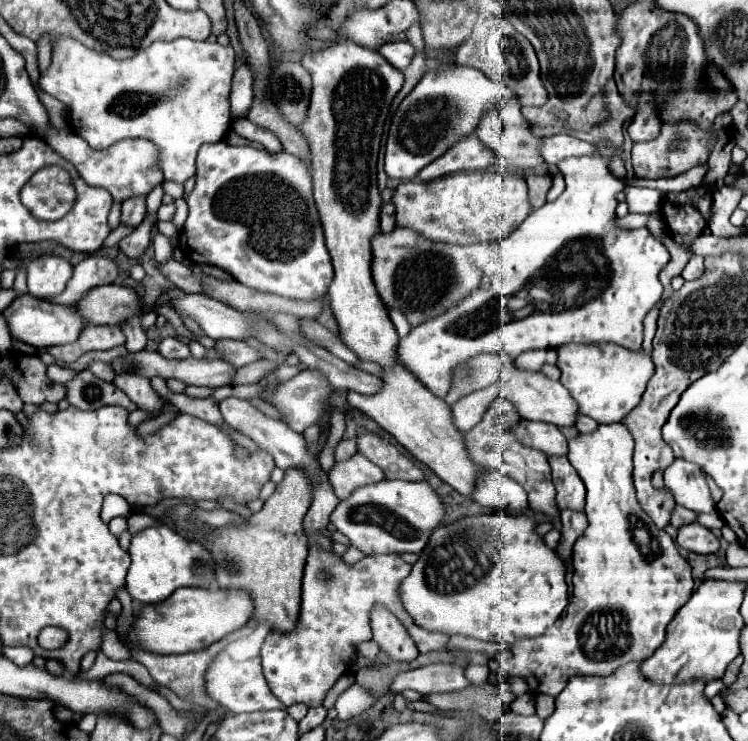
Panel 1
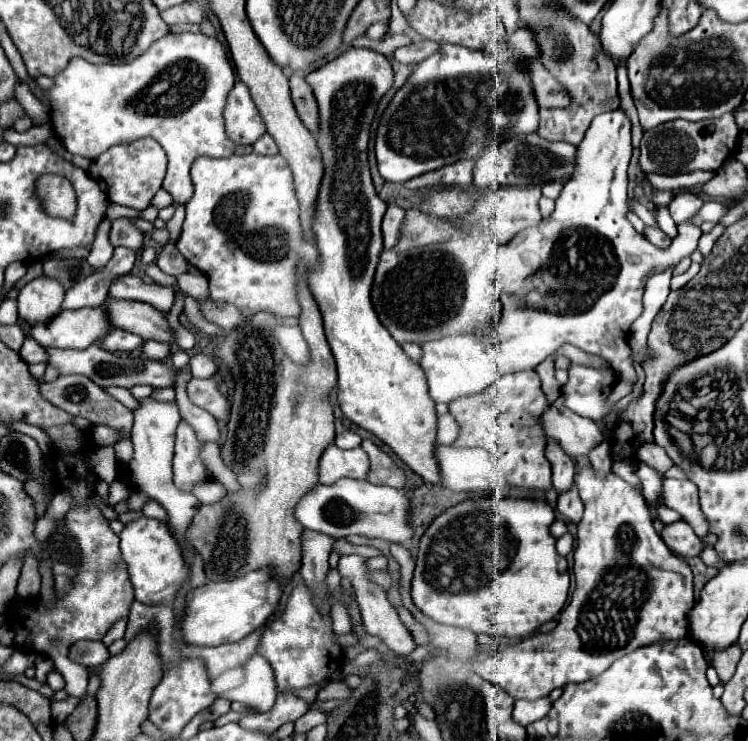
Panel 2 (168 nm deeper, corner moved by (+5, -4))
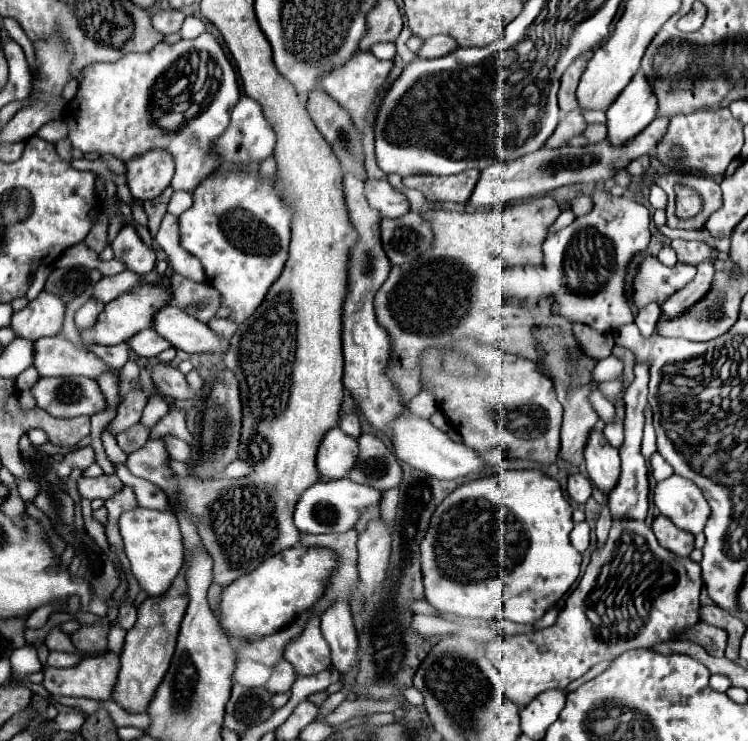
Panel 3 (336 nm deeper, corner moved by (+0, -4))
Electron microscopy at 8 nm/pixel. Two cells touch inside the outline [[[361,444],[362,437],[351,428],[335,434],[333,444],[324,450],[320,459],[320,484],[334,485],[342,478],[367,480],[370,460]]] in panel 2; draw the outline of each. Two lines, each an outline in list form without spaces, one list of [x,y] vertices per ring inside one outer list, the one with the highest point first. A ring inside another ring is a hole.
[[[350,428],[343,433],[335,434],[333,444],[338,446],[339,449],[354,449],[361,446],[362,437]]]
[[[330,444],[320,459],[319,480],[321,485],[334,485],[342,478],[367,480],[370,460],[362,446],[354,449],[339,449]]]

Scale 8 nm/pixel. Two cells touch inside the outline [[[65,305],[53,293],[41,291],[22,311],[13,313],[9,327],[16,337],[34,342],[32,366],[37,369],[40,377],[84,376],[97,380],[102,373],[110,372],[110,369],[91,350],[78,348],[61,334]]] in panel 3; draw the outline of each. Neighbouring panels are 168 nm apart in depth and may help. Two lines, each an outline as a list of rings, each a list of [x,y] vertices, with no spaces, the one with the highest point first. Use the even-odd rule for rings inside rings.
[[[41,291],[22,311],[13,313],[9,327],[16,337],[33,342],[60,334],[66,313],[65,305],[53,293]]]
[[[63,334],[37,339],[33,343],[33,364],[40,377],[84,376],[98,379],[109,367],[91,350],[80,349]]]

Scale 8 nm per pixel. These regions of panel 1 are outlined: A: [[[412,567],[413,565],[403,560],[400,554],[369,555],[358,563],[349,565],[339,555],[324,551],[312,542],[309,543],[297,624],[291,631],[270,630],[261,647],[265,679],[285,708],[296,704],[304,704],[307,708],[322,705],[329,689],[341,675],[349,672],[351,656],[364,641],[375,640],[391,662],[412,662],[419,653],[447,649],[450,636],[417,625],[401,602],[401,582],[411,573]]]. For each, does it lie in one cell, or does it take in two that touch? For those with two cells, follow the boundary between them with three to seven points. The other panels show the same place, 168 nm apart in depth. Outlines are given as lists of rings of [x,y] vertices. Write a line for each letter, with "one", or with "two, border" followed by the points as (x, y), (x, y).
A: two, border (372, 638), (369, 624), (370, 610), (376, 603), (383, 604), (398, 618), (420, 652)

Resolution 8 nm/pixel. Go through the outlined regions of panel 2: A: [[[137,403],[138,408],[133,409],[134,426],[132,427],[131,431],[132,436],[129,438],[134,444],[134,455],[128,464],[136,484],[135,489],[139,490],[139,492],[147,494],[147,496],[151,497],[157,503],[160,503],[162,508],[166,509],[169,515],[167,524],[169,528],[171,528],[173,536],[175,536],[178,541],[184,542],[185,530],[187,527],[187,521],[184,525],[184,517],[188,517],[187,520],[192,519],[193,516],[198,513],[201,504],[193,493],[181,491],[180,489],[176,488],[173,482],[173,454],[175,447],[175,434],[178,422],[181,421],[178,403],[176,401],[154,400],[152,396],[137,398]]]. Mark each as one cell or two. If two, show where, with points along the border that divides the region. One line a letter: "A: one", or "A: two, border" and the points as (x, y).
A: one

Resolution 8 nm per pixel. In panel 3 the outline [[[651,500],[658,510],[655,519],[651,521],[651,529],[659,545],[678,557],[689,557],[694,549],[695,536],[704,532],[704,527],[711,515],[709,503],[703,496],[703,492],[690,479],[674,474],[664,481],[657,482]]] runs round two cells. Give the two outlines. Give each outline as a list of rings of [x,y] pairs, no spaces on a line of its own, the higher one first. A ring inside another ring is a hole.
[[[674,474],[657,482],[651,500],[657,512],[682,531],[694,536],[704,532],[711,509],[701,489],[690,479]]]
[[[657,513],[651,521],[652,533],[661,547],[675,553],[678,557],[689,557],[694,549],[695,536],[679,529],[665,515]]]

